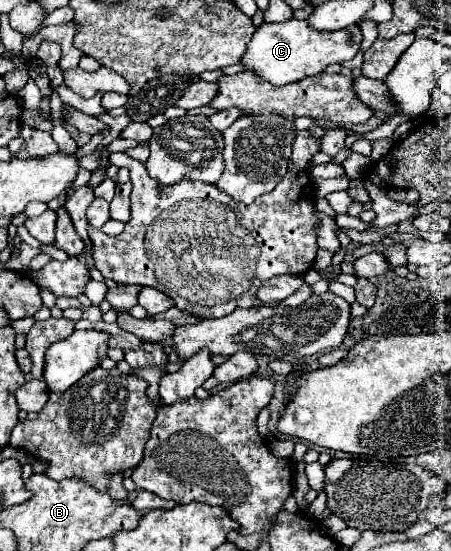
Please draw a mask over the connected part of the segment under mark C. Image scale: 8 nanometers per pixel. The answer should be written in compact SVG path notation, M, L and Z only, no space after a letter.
M281 21L281 23L263 23L253 33L245 55L241 57L241 65L245 71L265 79L273 85L287 85L301 81L311 75L319 75L331 63L343 63L357 55L361 43L361 29L351 25L343 31L315 31L307 25L307 21Z

